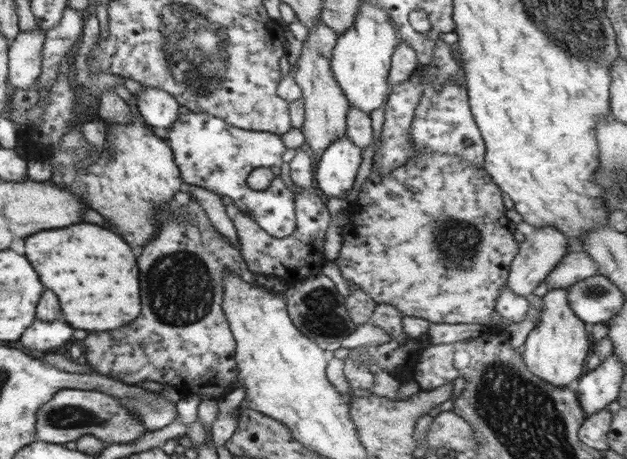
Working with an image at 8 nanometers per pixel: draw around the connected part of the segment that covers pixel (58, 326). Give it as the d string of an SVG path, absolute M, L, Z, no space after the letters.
M40 321L34 323L34 327L30 327L30 331L26 331L26 335L22 335L19 339L20 343L28 349L36 349L36 351L55 352L62 345L66 345L72 337L72 327L68 323L62 321Z

